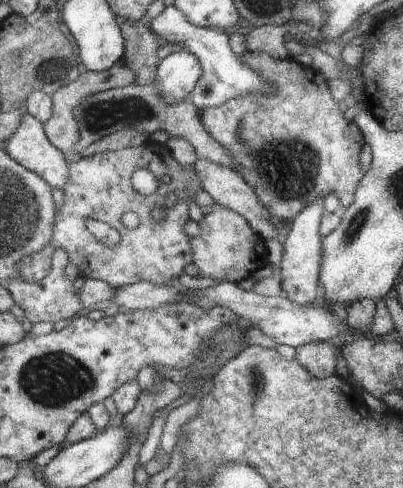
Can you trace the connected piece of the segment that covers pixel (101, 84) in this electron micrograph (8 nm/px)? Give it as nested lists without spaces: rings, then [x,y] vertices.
[[[125,62],[119,63],[103,72],[84,71],[79,74],[72,83],[61,87],[57,92],[52,94],[52,115],[43,124],[48,141],[62,153],[73,149],[73,145],[79,140],[78,121],[74,118],[76,106],[80,105],[83,99],[92,94],[130,85],[135,79],[135,71],[129,68]]]

